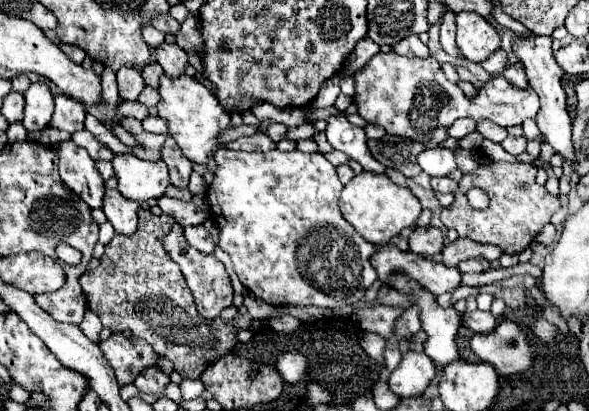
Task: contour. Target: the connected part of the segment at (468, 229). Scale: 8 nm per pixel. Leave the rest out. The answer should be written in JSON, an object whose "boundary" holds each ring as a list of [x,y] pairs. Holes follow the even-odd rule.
{"boundary":[[[488,162],[480,166],[472,174],[464,174],[458,182],[458,190],[454,192],[454,202],[440,212],[440,220],[446,228],[454,228],[460,238],[470,238],[482,244],[496,244],[502,252],[520,254],[530,246],[530,242],[538,236],[544,224],[550,222],[552,214],[560,208],[560,198],[550,196],[544,186],[536,184],[538,168],[534,164],[508,164],[508,162]],[[478,186],[488,192],[490,206],[486,212],[470,208],[466,200],[468,188]]]}

